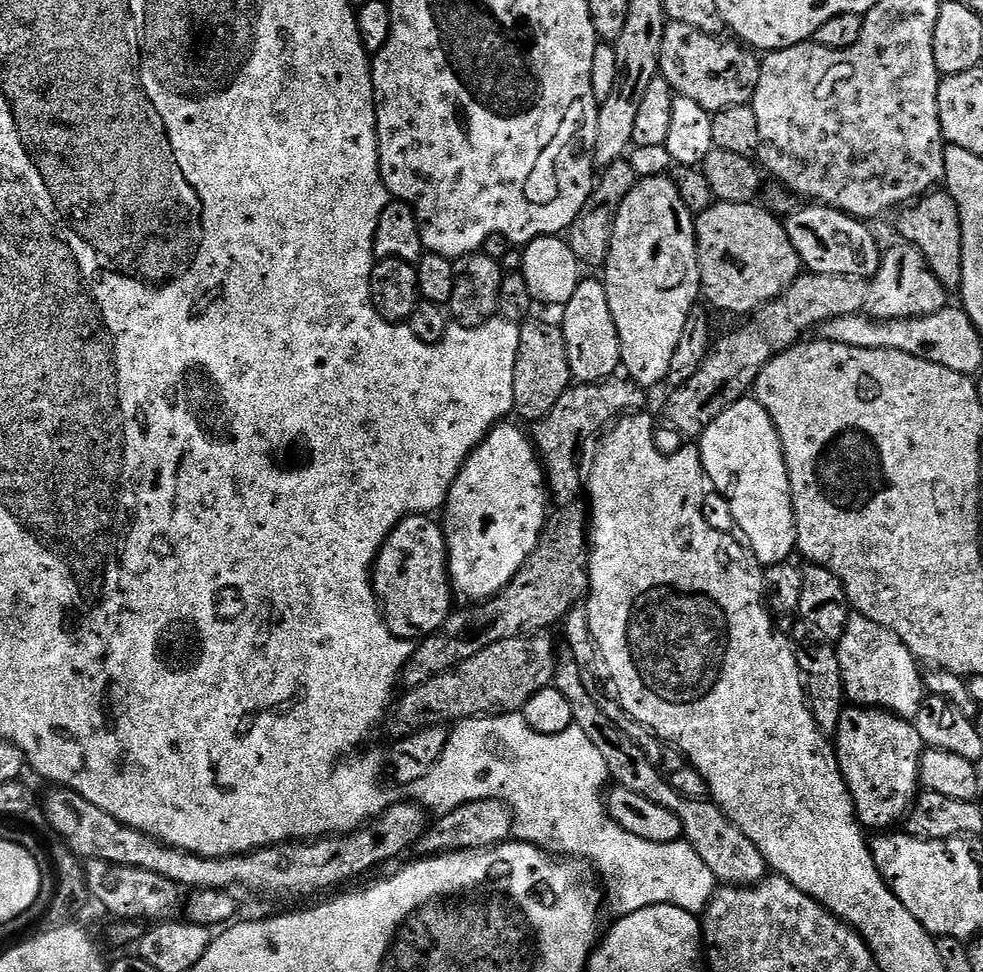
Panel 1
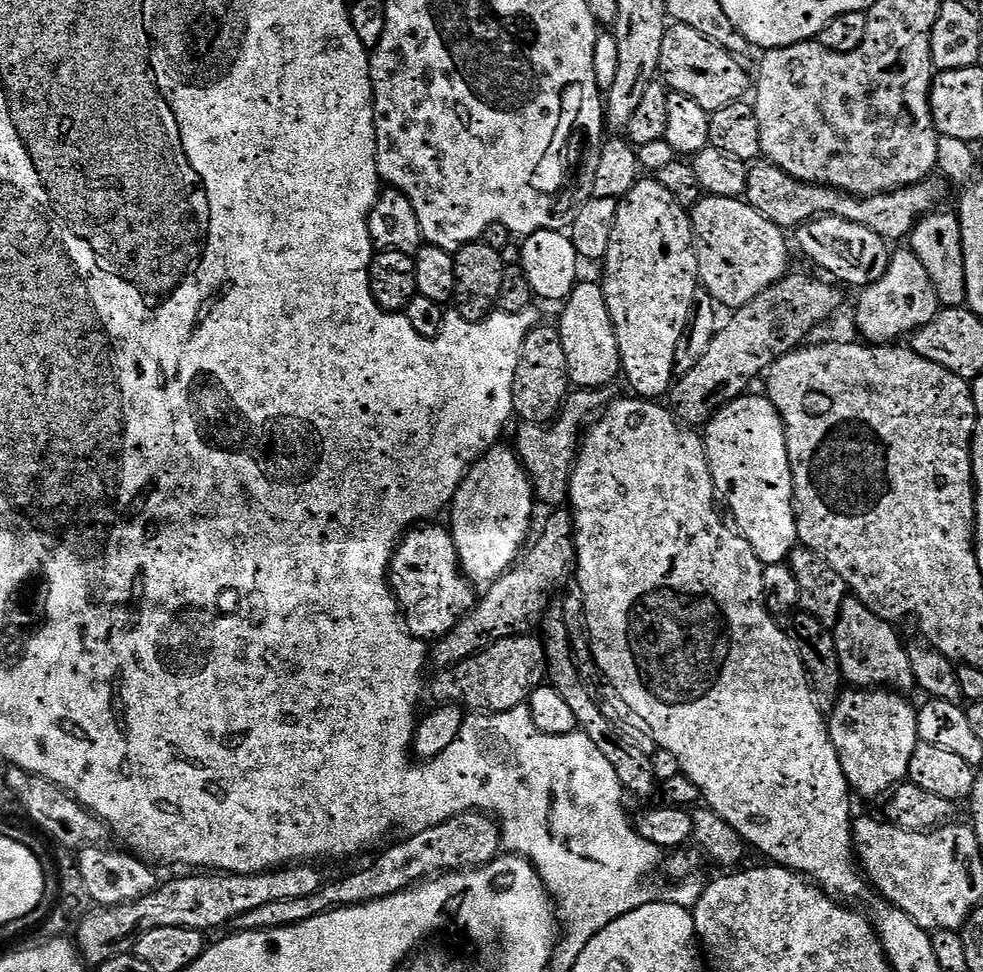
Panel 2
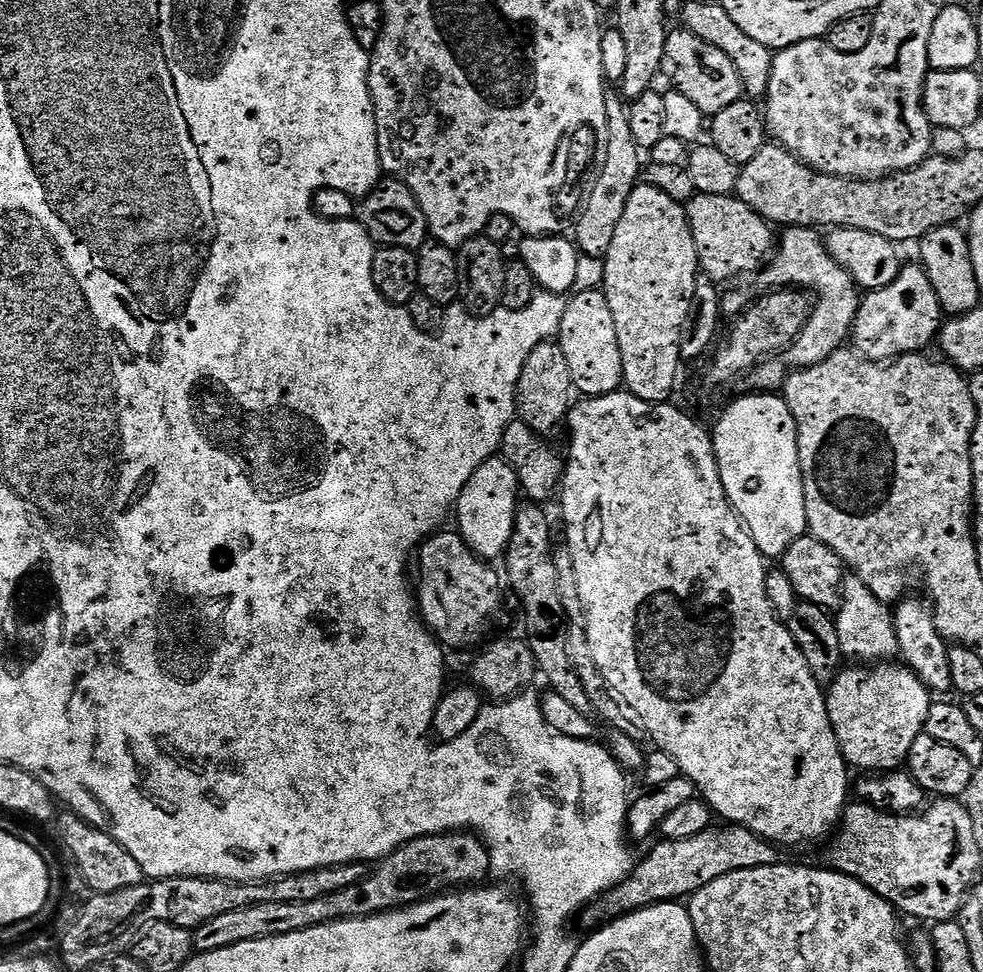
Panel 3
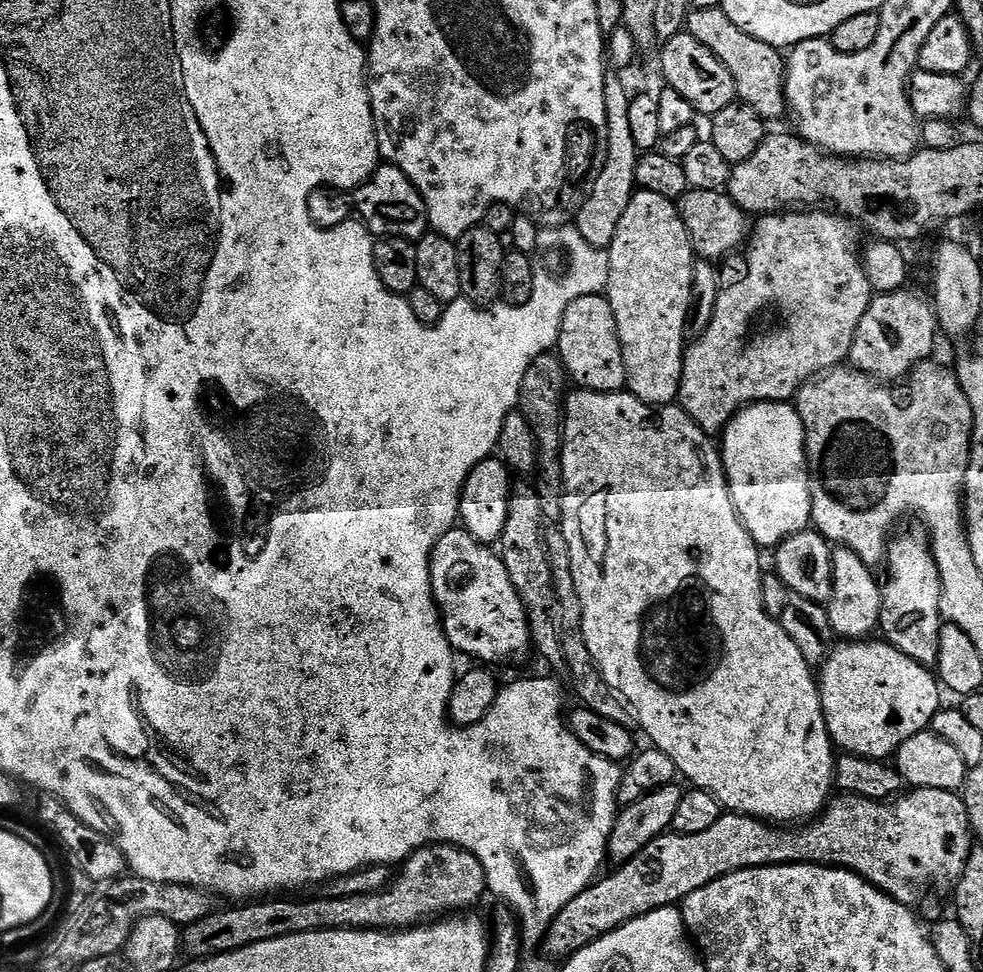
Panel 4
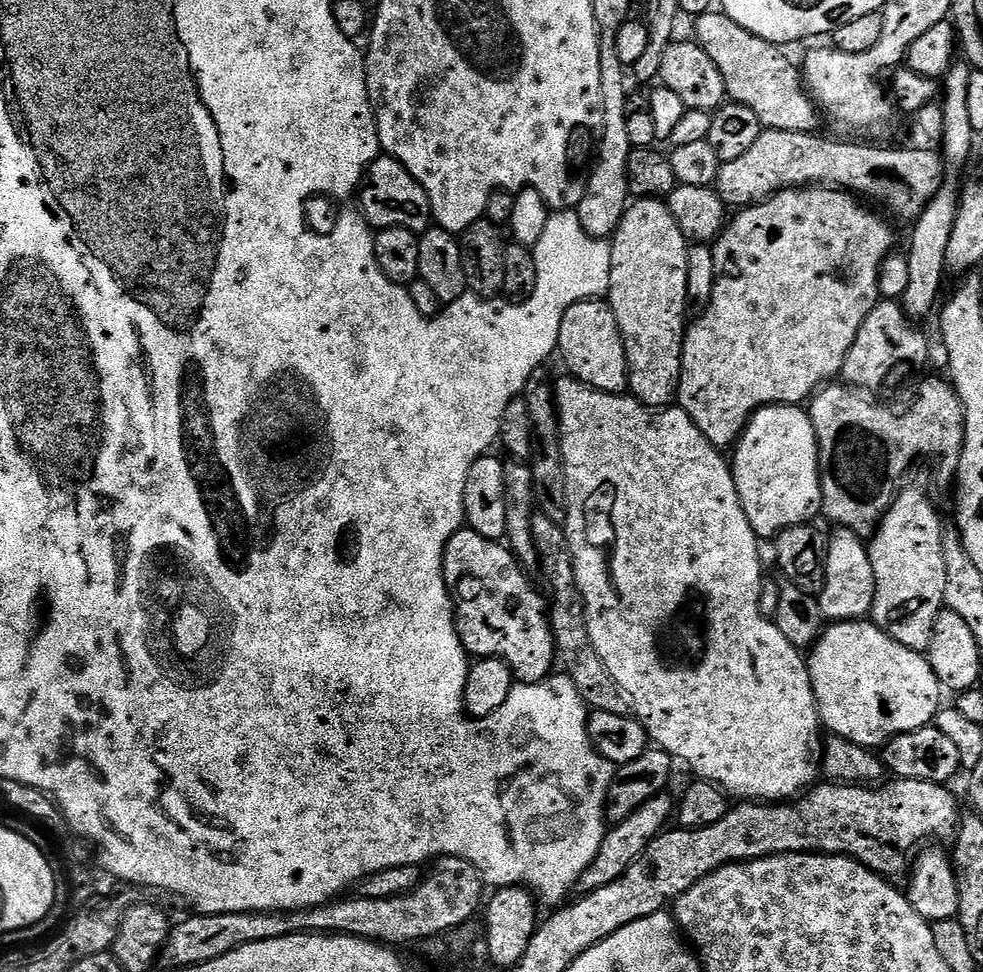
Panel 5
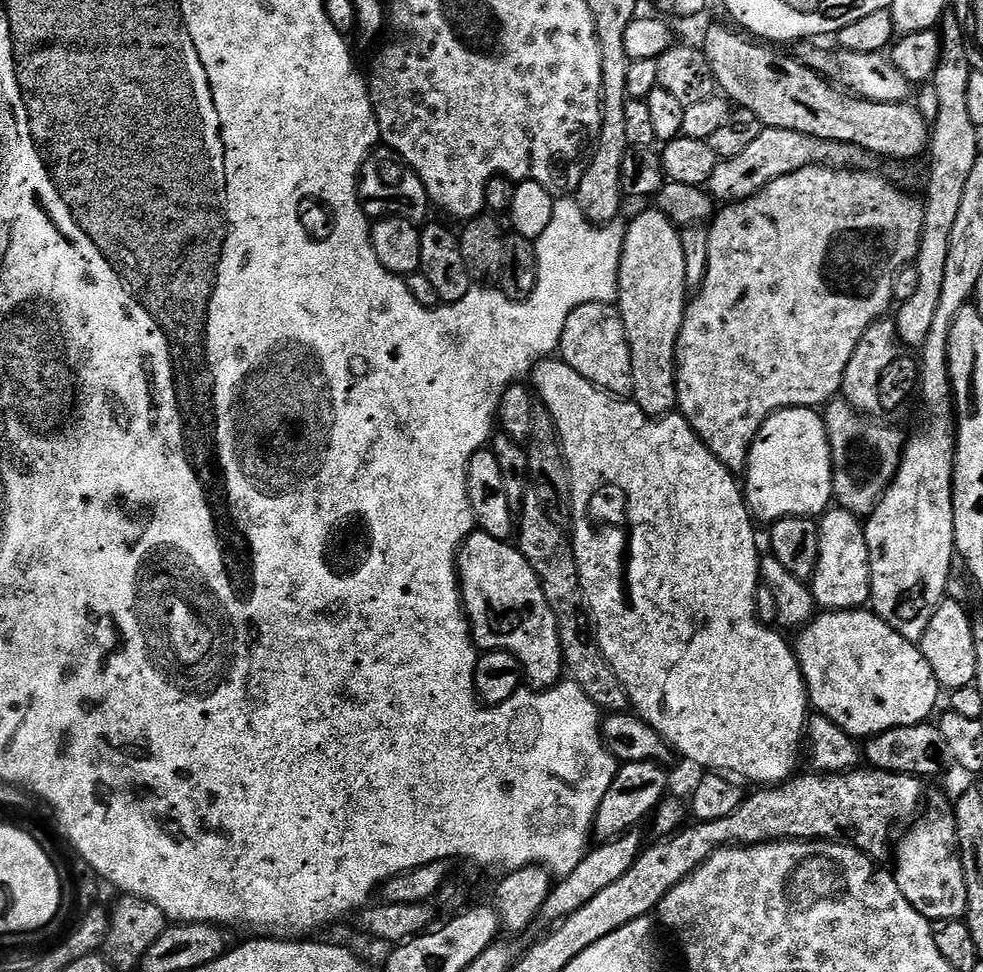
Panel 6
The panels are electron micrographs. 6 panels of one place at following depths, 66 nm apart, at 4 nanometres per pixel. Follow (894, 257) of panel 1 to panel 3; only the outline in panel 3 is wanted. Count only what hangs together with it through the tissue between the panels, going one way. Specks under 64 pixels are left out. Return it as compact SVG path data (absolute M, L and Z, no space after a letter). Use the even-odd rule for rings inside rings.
M905 263L890 286L863 293L858 314L852 323L850 344L866 359L882 364L899 356L923 353L927 349L924 347L937 339L941 327L942 309L926 270L919 263Z

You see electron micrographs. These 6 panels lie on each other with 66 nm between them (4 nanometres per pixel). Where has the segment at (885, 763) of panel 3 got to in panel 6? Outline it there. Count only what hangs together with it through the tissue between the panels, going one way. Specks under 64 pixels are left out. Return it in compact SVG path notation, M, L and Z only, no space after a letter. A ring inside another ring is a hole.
M853 610L850 612L821 611L816 619L811 620L806 627L799 629L797 636L800 637L794 640L794 651L796 661L800 663L800 669L804 675L804 685L808 688L808 699L811 707L819 715L830 718L830 722L837 724L848 736L871 738L882 734L886 730L894 730L898 726L914 726L915 724L925 723L931 717L928 715L935 710L936 703L940 700L940 695L942 695L941 686L934 678L934 670L930 670L930 662L926 662L926 658L920 653L919 643L902 638L902 634L898 634L898 630L886 626L886 622L882 622L882 618L871 610Z

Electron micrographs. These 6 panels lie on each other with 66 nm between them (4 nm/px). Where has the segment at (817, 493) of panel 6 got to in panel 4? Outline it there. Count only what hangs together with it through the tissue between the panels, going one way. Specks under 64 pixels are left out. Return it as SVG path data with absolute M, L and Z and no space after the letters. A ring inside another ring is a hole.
M783 400L749 404L724 428L722 455L728 489L750 538L761 550L774 550L790 534L812 524L807 437L795 403Z

